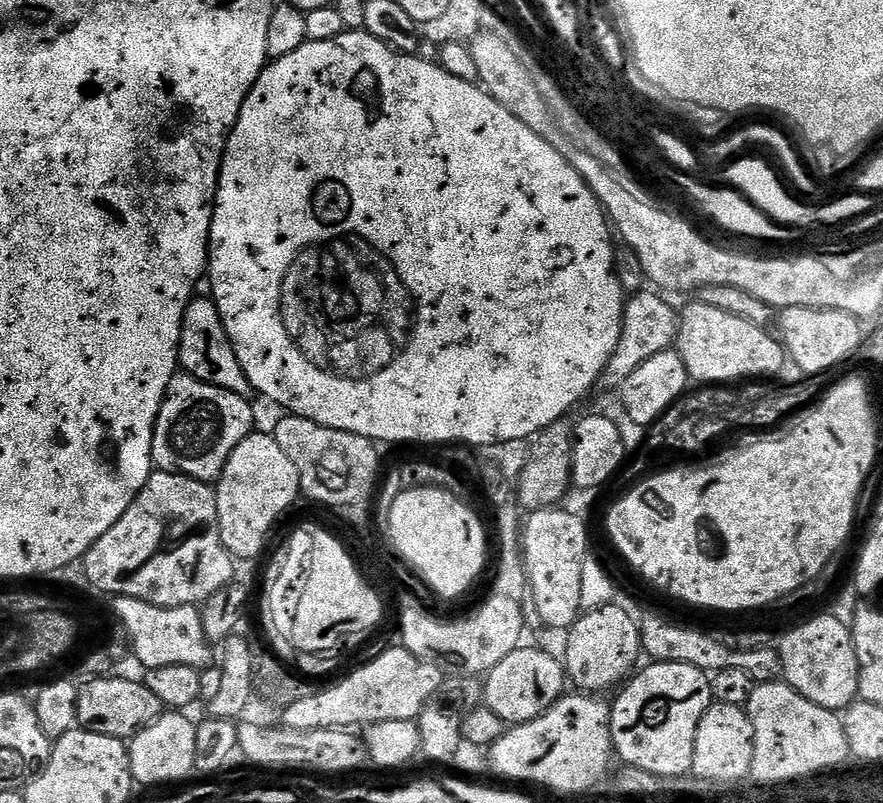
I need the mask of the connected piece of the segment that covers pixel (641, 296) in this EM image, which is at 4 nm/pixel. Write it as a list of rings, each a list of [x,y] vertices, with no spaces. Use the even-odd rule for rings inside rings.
[[[641,290],[627,297],[624,306],[624,317],[622,318],[622,334],[618,338],[618,346],[610,358],[602,377],[602,384],[605,389],[616,390],[620,385],[646,362],[646,358],[654,358],[654,354],[667,352],[676,343],[678,331],[678,312],[672,309],[663,295],[655,291]]]

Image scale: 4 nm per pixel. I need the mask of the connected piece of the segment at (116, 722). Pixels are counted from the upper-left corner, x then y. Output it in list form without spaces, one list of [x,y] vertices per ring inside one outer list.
[[[92,678],[80,688],[80,697],[74,712],[80,721],[79,727],[89,732],[106,734],[110,738],[128,742],[146,726],[150,726],[162,714],[162,705],[154,694],[139,679],[110,680],[111,678]]]

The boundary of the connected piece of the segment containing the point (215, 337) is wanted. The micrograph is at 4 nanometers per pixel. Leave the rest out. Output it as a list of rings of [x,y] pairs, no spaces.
[[[193,298],[186,306],[180,331],[178,364],[187,375],[198,378],[210,386],[218,386],[222,390],[245,398],[253,395],[253,386],[238,362],[238,354],[234,354],[234,346],[226,334],[226,326],[218,314],[215,300],[211,298]]]

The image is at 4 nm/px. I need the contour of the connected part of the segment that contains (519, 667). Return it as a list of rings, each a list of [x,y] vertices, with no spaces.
[[[521,646],[502,658],[502,662],[498,662],[498,666],[487,673],[482,684],[483,703],[508,726],[525,724],[528,720],[538,718],[565,692],[566,669],[563,663],[557,657],[555,660],[548,652],[539,652],[538,649],[527,646]]]

